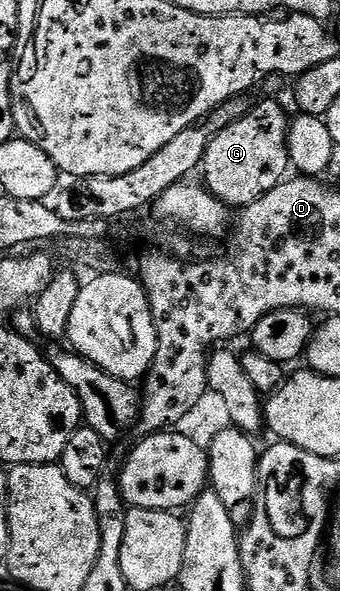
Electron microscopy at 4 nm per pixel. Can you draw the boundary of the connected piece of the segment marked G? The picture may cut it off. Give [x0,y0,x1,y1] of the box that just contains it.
[201,100,291,210]

